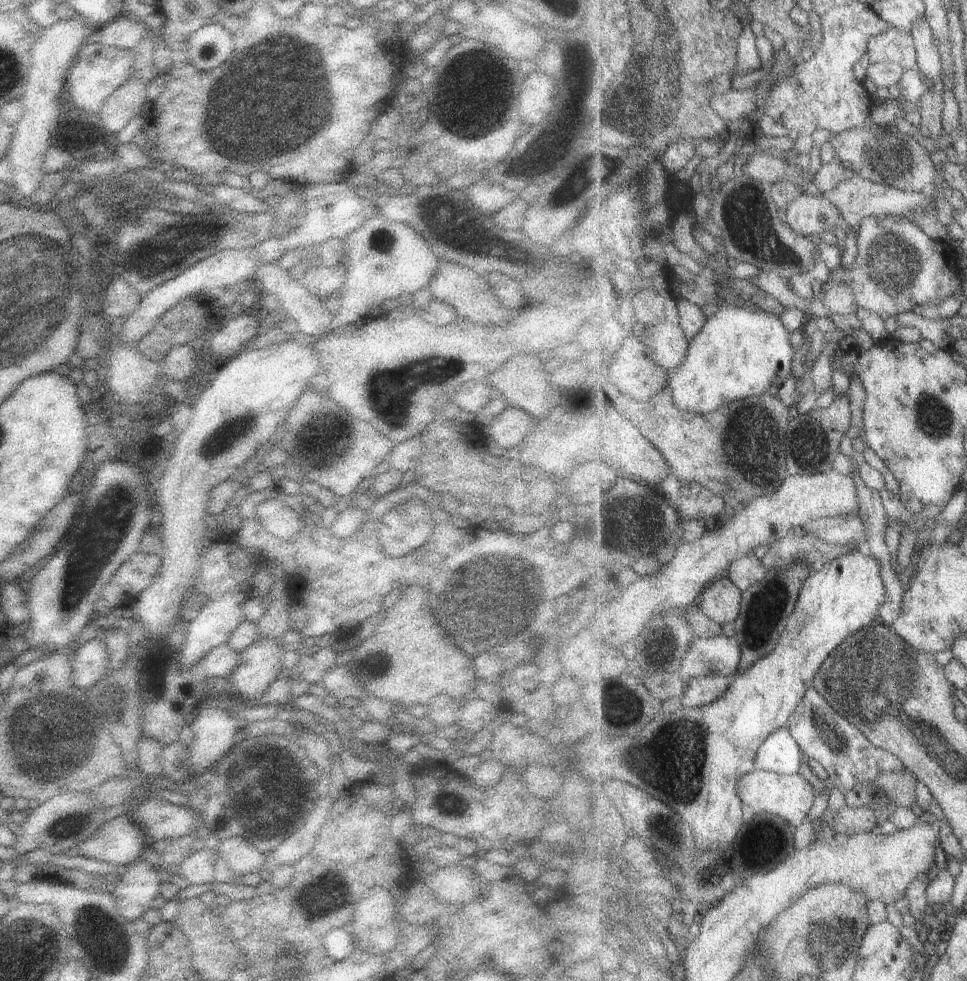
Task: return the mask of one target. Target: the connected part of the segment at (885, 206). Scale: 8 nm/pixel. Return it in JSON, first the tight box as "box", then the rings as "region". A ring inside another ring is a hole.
{"box":[821,175,935,237],"region":[[[855,175],[849,180],[845,179],[832,191],[825,191],[821,196],[829,199],[833,204],[838,206],[838,209],[844,216],[845,225],[855,233],[855,237],[863,220],[871,215],[875,215],[876,217],[887,215],[906,216],[907,213],[918,211],[919,209],[925,209],[926,212],[933,212],[935,210],[934,203],[930,201],[927,191],[921,193],[904,191],[883,183],[876,183],[869,179],[864,179],[859,175]]]}

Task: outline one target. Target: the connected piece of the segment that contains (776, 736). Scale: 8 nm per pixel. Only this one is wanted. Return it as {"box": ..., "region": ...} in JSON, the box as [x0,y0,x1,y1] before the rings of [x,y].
{"box":[756,726,805,775],"region":[[[787,726],[773,732],[767,738],[756,757],[756,768],[764,771],[773,771],[783,775],[792,775],[799,772],[805,763],[805,753],[802,746],[791,736]]]}

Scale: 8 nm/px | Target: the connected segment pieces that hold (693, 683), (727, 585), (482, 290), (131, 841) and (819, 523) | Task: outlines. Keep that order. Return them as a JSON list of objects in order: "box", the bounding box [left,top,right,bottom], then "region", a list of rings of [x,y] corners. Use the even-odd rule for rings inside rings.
[{"box":[681,673,733,707],"region":[[[719,673],[690,678],[681,703],[685,707],[700,707],[722,697],[733,680]]]},{"box":[697,575,743,625],"region":[[[726,575],[703,591],[697,605],[720,625],[733,623],[742,612],[743,595],[743,590]]]},{"box":[427,260,519,328],"region":[[[441,260],[439,262],[439,272],[435,274],[429,288],[431,290],[429,290],[427,296],[443,301],[445,304],[452,306],[453,310],[457,314],[461,314],[463,318],[471,318],[471,322],[477,320],[479,324],[485,324],[487,328],[489,328],[489,324],[499,326],[501,320],[511,320],[511,318],[515,318],[519,314],[517,310],[505,308],[499,302],[499,298],[495,298],[491,287],[481,276],[477,276],[473,270],[469,270],[465,266],[459,266],[459,264],[451,264],[451,262]]]},{"box":[72,814,147,866],"region":[[[125,814],[103,822],[93,836],[73,848],[72,854],[115,866],[131,865],[147,843],[142,830]]]},{"box":[802,513,866,546],"region":[[[859,513],[813,519],[802,529],[809,535],[815,535],[817,538],[837,546],[847,543],[866,546],[866,526]]]}]

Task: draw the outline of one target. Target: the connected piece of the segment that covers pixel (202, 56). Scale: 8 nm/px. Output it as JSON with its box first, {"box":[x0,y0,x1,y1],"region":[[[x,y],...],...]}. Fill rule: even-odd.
{"box":[188,24,233,72],"region":[[[220,24],[205,25],[189,37],[188,53],[197,70],[211,72],[233,54],[233,37]]]}

